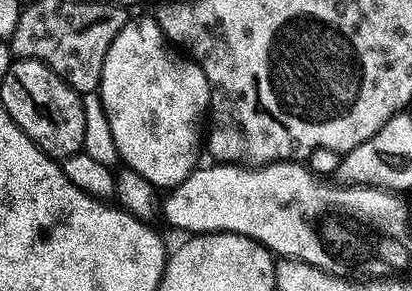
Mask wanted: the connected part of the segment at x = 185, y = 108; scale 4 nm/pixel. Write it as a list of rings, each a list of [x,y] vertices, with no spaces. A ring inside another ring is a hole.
[[[131,18],[124,29],[116,33],[112,45],[108,45],[108,57],[104,57],[100,94],[119,160],[129,170],[140,173],[140,177],[148,177],[159,189],[173,189],[194,174],[198,142],[201,139],[203,142],[204,124],[210,109],[210,82],[198,63],[168,46],[157,18]]]

